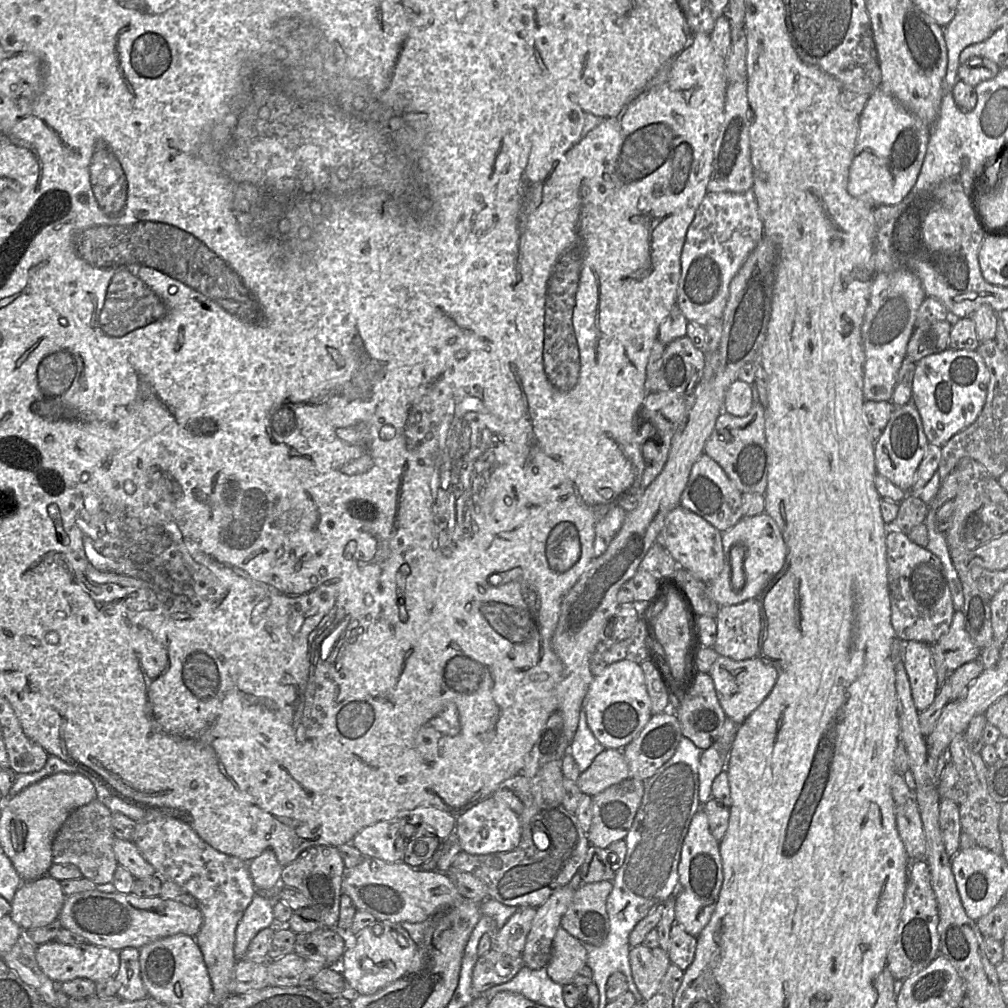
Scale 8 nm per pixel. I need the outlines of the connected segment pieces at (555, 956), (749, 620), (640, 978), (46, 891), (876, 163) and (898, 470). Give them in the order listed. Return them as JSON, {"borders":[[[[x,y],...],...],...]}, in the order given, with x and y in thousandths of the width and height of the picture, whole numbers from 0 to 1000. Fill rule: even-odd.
{"borders":[[[[555,920],[548,935],[547,950],[542,957],[545,970],[556,977],[567,975],[574,961],[582,955],[582,943],[576,934]]],[[[750,593],[714,602],[709,615],[711,628],[706,643],[712,650],[730,656],[751,651],[755,608]]],[[[635,937],[625,940],[624,952],[632,981],[638,993],[644,992],[654,981],[666,955],[663,943]]],[[[47,867],[23,874],[10,895],[10,910],[22,923],[46,919],[58,912],[65,890],[60,874]]],[[[872,87],[852,115],[852,131],[842,168],[841,191],[866,204],[887,203],[905,188],[916,163],[923,126]]],[[[902,399],[888,404],[875,432],[868,438],[869,469],[877,472],[893,485],[903,487],[912,460],[918,453],[921,439],[909,403]]]]}

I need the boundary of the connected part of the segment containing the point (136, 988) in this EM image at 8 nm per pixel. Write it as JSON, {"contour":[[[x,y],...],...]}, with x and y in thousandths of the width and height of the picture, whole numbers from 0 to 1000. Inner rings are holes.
{"contour":[[[126,939],[118,943],[119,959],[113,971],[116,974],[116,988],[126,992],[135,993],[147,988],[139,965],[139,942]]]}

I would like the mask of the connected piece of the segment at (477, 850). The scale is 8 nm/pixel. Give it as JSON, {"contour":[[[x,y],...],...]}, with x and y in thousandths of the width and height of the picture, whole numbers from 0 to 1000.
{"contour":[[[485,790],[453,810],[450,826],[459,845],[468,848],[483,848],[506,845],[512,842],[517,833],[518,818],[515,809],[503,798]]]}

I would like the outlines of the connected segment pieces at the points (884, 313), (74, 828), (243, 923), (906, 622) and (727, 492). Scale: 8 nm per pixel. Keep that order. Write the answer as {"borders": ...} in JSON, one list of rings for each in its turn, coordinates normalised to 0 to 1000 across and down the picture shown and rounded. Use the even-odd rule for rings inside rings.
{"borders":[[[[901,267],[870,271],[868,274],[854,324],[858,350],[858,398],[884,398],[892,366],[900,353],[900,342],[908,325],[909,312],[918,296],[913,277]]],[[[94,793],[69,807],[54,831],[52,855],[74,858],[80,864],[81,870],[94,877],[109,876],[117,860],[112,842],[113,833],[111,806],[101,796]]],[[[254,885],[234,921],[232,946],[241,952],[249,933],[262,921],[275,918],[271,908],[271,893],[264,886]]],[[[888,525],[880,529],[880,570],[884,597],[884,619],[897,637],[928,639],[937,630],[947,608],[944,590],[934,556]]],[[[697,449],[686,464],[681,483],[676,491],[675,501],[693,511],[716,529],[727,523],[737,513],[735,495],[736,489],[714,461]]]]}

